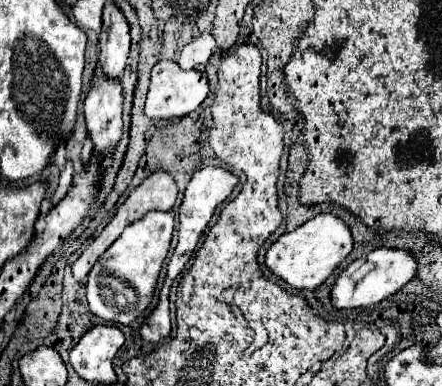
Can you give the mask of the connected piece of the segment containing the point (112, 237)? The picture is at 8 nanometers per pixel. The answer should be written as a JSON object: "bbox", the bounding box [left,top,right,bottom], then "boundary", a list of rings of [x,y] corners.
{"bbox":[72,171,178,281],"boundary":[[[156,171],[156,173],[148,175],[148,177],[128,195],[128,199],[118,207],[116,215],[114,215],[112,221],[104,227],[104,231],[102,231],[102,233],[84,249],[84,253],[72,263],[72,273],[74,273],[76,281],[84,281],[84,279],[86,279],[88,271],[92,269],[92,263],[96,263],[98,257],[120,237],[120,233],[124,231],[124,227],[128,227],[130,223],[138,221],[138,219],[144,217],[148,211],[154,211],[154,209],[158,209],[158,211],[170,211],[170,209],[174,207],[174,203],[176,203],[176,195],[178,195],[178,187],[176,187],[176,183],[174,183],[174,179],[172,179],[170,173],[166,173],[166,171]]]}

